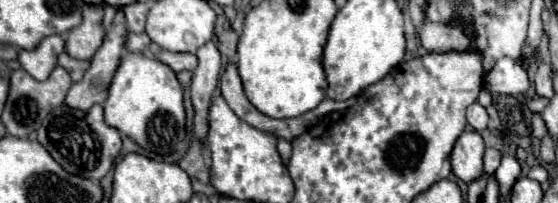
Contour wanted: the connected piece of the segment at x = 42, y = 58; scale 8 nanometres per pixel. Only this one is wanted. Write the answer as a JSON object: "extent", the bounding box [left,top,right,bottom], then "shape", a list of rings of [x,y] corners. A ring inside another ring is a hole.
{"extent":[18,36,64,80],"shape":[[[48,36],[40,42],[36,50],[20,50],[18,62],[32,78],[44,80],[58,66],[58,56],[62,52],[64,52],[64,40],[60,36]]]}

